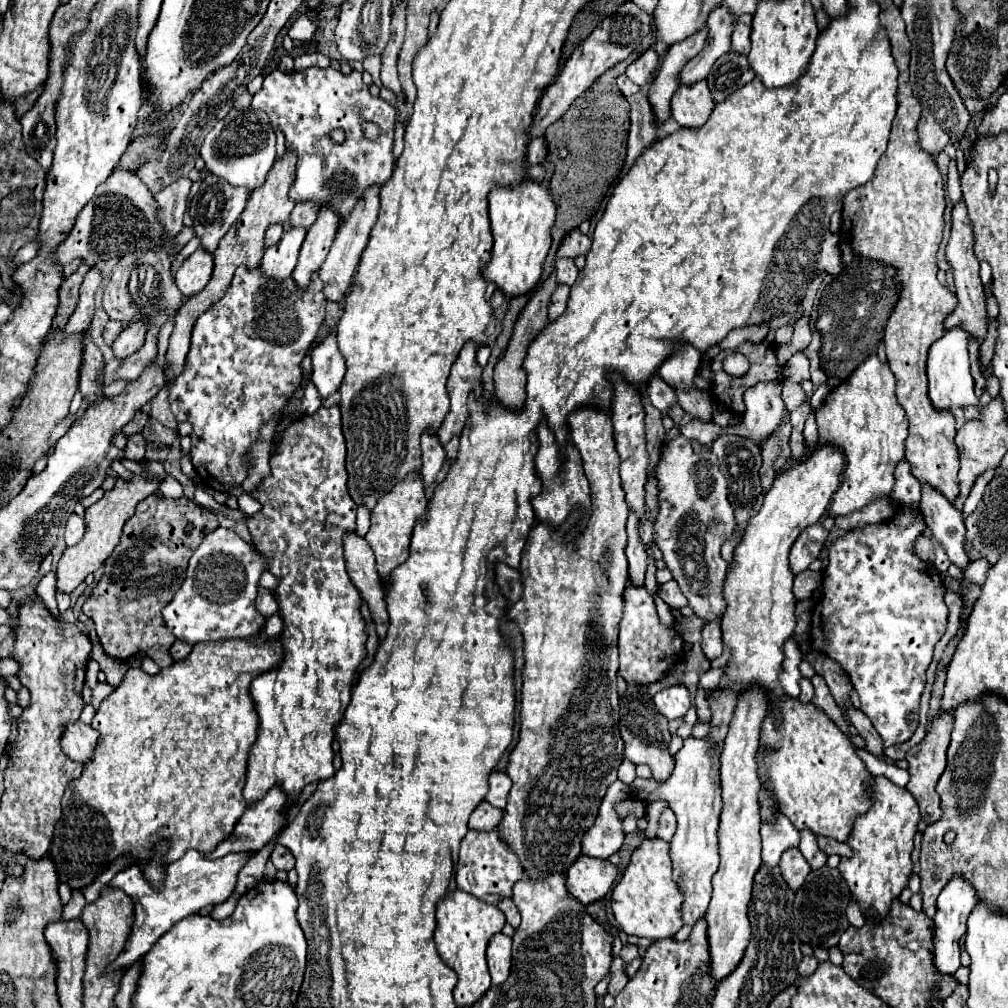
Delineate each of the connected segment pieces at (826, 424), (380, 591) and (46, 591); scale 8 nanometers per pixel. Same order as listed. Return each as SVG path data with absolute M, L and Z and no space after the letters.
M870 354L862 366L858 366L850 378L836 386L824 400L824 406L816 410L816 424L818 424L818 442L820 444L834 444L842 448L846 456L846 470L842 474L842 484L832 498L830 514L844 516L852 510L860 510L870 504L874 498L890 496L894 486L894 468L904 458L904 440L908 436L908 420L902 406L896 400L896 378L886 362L880 362L876 354Z
M354 532L348 534L348 538L344 542L346 542L346 546L344 546L344 558L346 558L348 574L350 574L352 582L354 582L354 586L360 590L364 602L370 606L370 612L372 612L372 618L374 618L374 624L376 624L376 632L378 632L378 638L382 642L382 638L386 636L386 630L388 630L388 612L386 612L386 602L384 602L384 586L382 586L380 574L376 572L372 548L368 546L368 542L364 538L356 536Z
M50 570L50 572L38 582L36 592L38 592L38 596L44 600L46 608L54 614L54 618L56 618L58 622L62 622L60 612L58 612L58 608L56 608L56 588L54 588L54 586L56 586L56 572Z

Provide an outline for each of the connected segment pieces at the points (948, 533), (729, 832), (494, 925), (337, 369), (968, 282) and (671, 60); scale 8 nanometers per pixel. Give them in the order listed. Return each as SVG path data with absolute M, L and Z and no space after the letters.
M922 486L922 498L918 510L924 514L924 520L932 536L944 546L952 564L960 570L966 570L968 556L964 554L964 518L940 492L934 492L930 486Z
M748 690L738 698L732 726L726 734L724 750L720 756L720 784L722 784L722 816L720 816L720 868L712 878L714 892L706 910L706 934L710 952L710 978L718 986L740 964L744 950L750 942L750 922L746 906L750 902L754 874L758 872L760 858L760 814L758 814L758 790L760 780L756 776L756 752L760 728L766 718L768 702L762 690Z
M456 890L440 898L436 906L436 922L438 926L434 932L434 940L436 940L438 952L442 960L458 974L454 1000L458 1006L472 1006L490 988L490 974L486 966L486 944L494 934L498 934L504 928L506 918L502 910L498 910L494 904L482 902L468 892Z
M328 334L320 344L316 344L310 352L312 356L312 382L316 384L322 398L336 392L344 374L346 362L338 350L336 336Z
M964 202L954 204L952 208L952 232L950 240L946 244L946 260L952 268L954 274L954 284L956 284L956 298L958 304L954 312L944 320L946 328L962 326L970 334L976 334L980 338L986 336L986 298L984 298L984 288L978 278L978 258L974 256L974 236L972 236L972 222L968 218Z
M706 28L700 30L700 34L694 34L692 38L680 42L678 46L672 46L672 50L668 50L668 54L664 56L662 66L648 90L648 102L650 102L650 108L656 118L654 124L658 128L670 118L670 98L676 92L676 88L680 86L678 84L680 70L684 68L684 62L692 60L702 50L706 32L708 32Z

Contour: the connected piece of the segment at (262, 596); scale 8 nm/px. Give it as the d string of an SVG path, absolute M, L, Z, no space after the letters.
M262 588L256 596L256 610L262 618L270 618L272 614L276 614L276 602L272 602L272 594L268 594L266 588Z

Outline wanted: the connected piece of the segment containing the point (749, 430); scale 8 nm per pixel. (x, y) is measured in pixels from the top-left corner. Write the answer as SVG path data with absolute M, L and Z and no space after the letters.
M762 382L748 388L744 394L746 412L742 422L728 426L726 432L748 438L762 446L762 442L766 442L780 428L786 414L786 404L780 398L780 390L782 386L772 382Z

